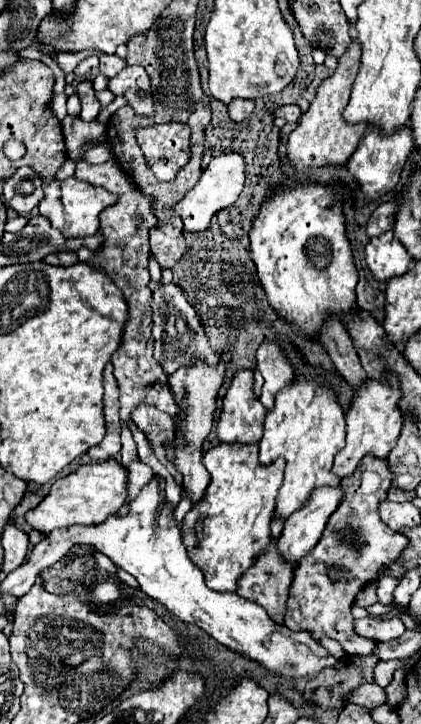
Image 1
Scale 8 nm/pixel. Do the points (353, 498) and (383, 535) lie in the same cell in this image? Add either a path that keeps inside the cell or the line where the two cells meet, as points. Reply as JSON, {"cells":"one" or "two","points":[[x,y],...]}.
{"cells":"one","points":[[362,520]]}

